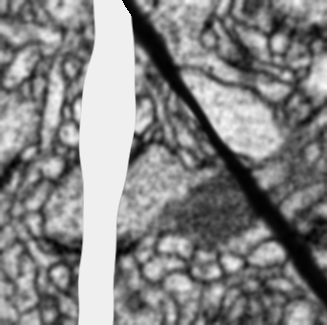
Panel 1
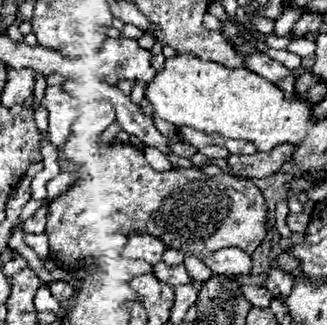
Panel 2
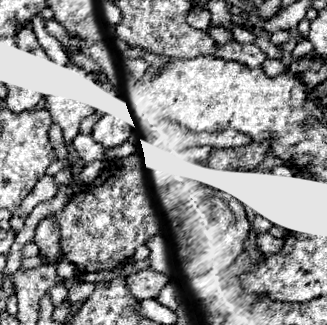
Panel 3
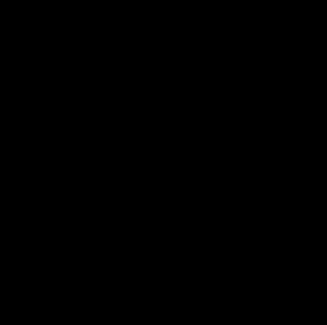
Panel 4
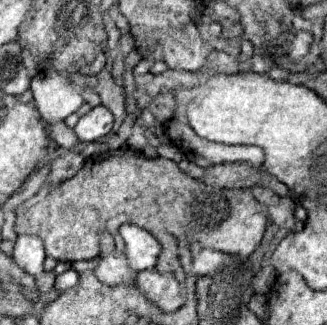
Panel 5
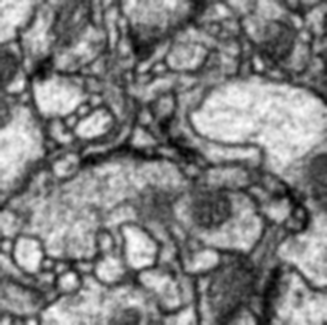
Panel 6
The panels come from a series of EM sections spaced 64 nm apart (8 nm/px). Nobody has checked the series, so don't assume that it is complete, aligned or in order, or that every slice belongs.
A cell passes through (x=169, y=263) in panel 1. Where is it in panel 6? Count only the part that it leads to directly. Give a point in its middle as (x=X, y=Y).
(x=107, y=268)

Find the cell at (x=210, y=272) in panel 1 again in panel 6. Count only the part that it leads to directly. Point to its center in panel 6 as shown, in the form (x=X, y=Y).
(x=168, y=252)

